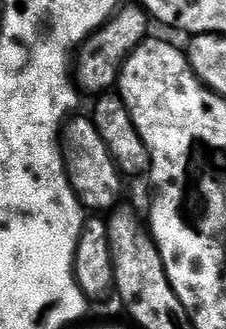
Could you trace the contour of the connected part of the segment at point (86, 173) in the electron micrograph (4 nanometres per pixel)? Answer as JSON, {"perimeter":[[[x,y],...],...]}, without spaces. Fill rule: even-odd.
{"perimeter":[[[87,115],[79,116],[69,119],[66,124],[68,180],[89,213],[108,214],[121,203],[120,195],[124,192],[126,180],[110,150],[106,150],[106,142],[102,142],[102,134],[98,134],[94,122]]]}

